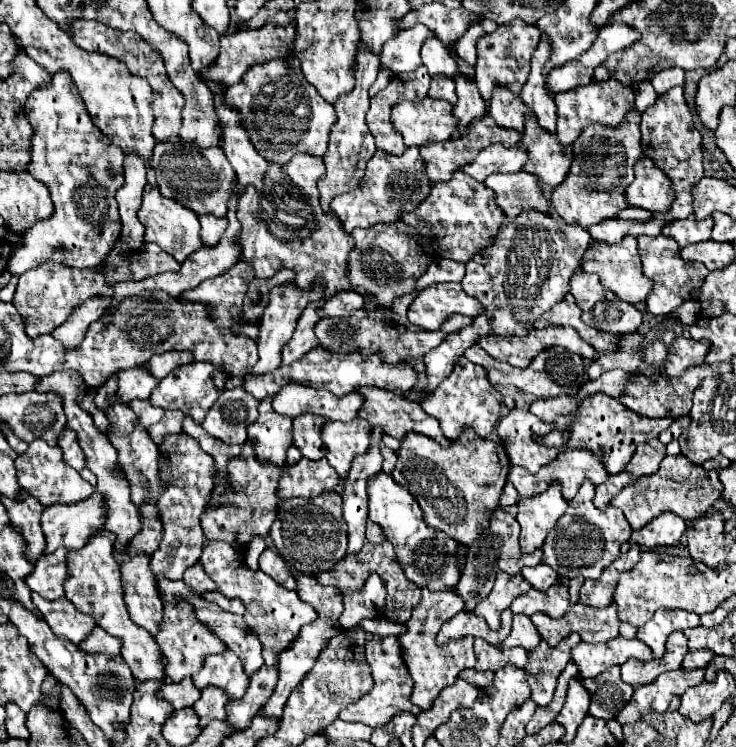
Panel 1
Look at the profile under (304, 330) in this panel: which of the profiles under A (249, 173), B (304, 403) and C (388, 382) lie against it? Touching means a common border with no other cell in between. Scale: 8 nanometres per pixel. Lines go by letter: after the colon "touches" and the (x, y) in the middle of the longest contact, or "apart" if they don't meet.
A: apart
B: apart
C: touches (300, 358)

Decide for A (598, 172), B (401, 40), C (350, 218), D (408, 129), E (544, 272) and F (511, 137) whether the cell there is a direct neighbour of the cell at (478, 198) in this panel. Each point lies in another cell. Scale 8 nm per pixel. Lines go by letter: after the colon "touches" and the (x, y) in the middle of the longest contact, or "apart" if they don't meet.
A: apart
B: apart
C: touches (418, 204)
D: apart
E: touches (491, 241)
F: touches (449, 179)

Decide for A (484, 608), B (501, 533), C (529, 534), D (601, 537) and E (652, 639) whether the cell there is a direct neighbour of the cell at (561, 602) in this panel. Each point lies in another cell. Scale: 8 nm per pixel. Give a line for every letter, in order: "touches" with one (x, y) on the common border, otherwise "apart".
A: touches (518, 596)
B: apart
C: apart
D: touches (568, 578)
E: apart

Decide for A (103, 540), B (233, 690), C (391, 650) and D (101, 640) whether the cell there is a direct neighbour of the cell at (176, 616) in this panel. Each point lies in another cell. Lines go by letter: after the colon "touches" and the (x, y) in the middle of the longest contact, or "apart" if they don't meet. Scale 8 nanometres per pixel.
A: touches (162, 657)
B: touches (205, 657)
C: apart
D: apart

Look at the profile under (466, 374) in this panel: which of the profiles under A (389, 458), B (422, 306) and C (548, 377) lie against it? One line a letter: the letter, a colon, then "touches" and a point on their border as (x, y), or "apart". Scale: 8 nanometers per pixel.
A: apart
B: apart
C: touches (482, 367)

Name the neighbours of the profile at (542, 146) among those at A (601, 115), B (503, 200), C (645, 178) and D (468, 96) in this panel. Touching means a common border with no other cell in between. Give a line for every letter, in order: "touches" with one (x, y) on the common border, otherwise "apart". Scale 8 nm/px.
A: touches (559, 141)
B: touches (530, 173)
C: apart
D: apart

